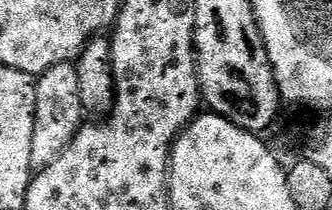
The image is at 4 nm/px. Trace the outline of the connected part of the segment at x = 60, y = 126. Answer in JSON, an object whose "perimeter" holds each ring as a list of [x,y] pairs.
{"perimeter":[[[72,62],[54,64],[44,74],[35,79],[36,115],[34,116],[34,140],[30,140],[30,160],[33,171],[46,168],[46,164],[54,164],[62,152],[74,140],[80,131],[86,115],[78,100],[78,72]]]}

